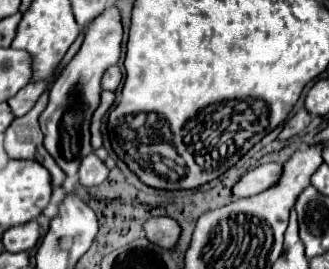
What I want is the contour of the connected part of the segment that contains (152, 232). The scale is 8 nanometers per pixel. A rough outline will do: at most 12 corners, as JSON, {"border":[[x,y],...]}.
{"border":[[170,217],[144,223],[146,237],[162,249],[174,249],[180,225]]}

